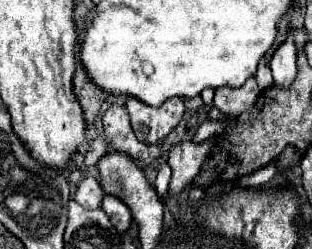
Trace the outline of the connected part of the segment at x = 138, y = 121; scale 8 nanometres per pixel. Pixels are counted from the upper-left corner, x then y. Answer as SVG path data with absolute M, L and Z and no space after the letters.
M127 96L125 106L131 116L135 136L145 144L159 144L179 124L185 110L181 98L169 98L163 106L153 108L133 96Z

